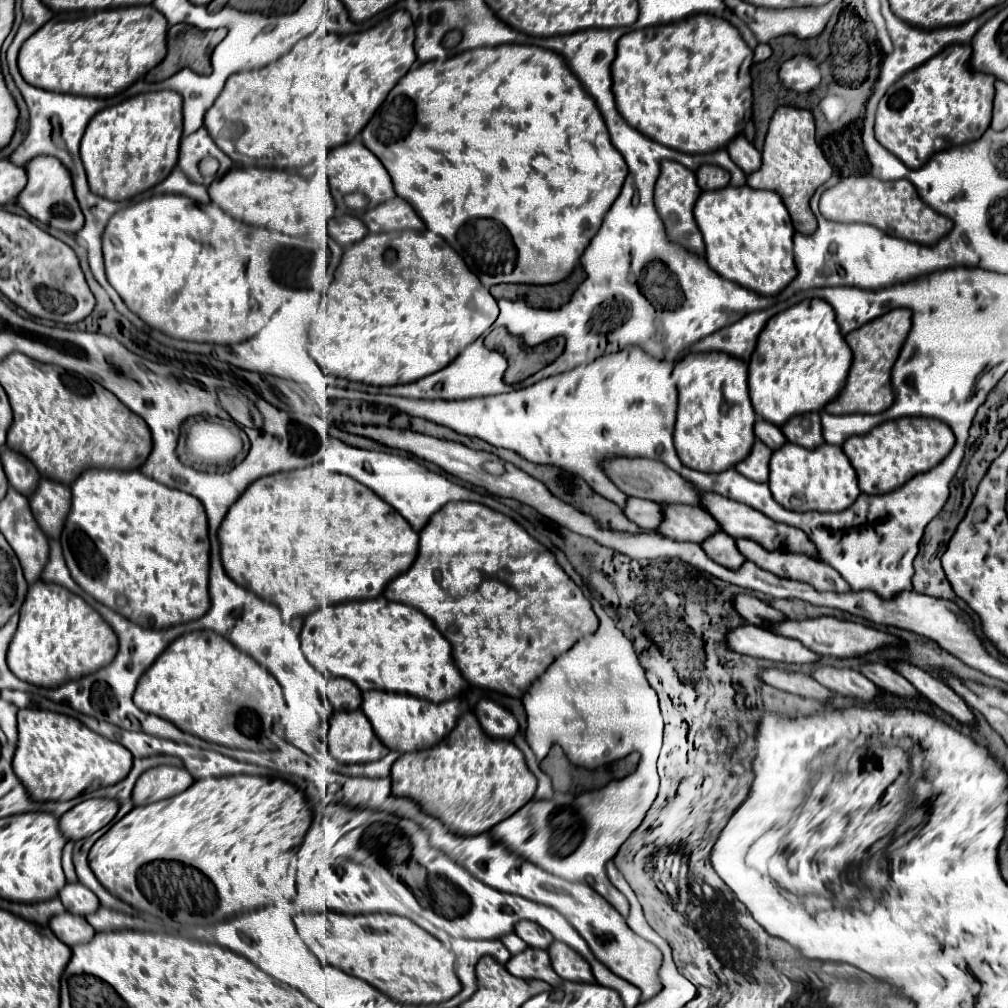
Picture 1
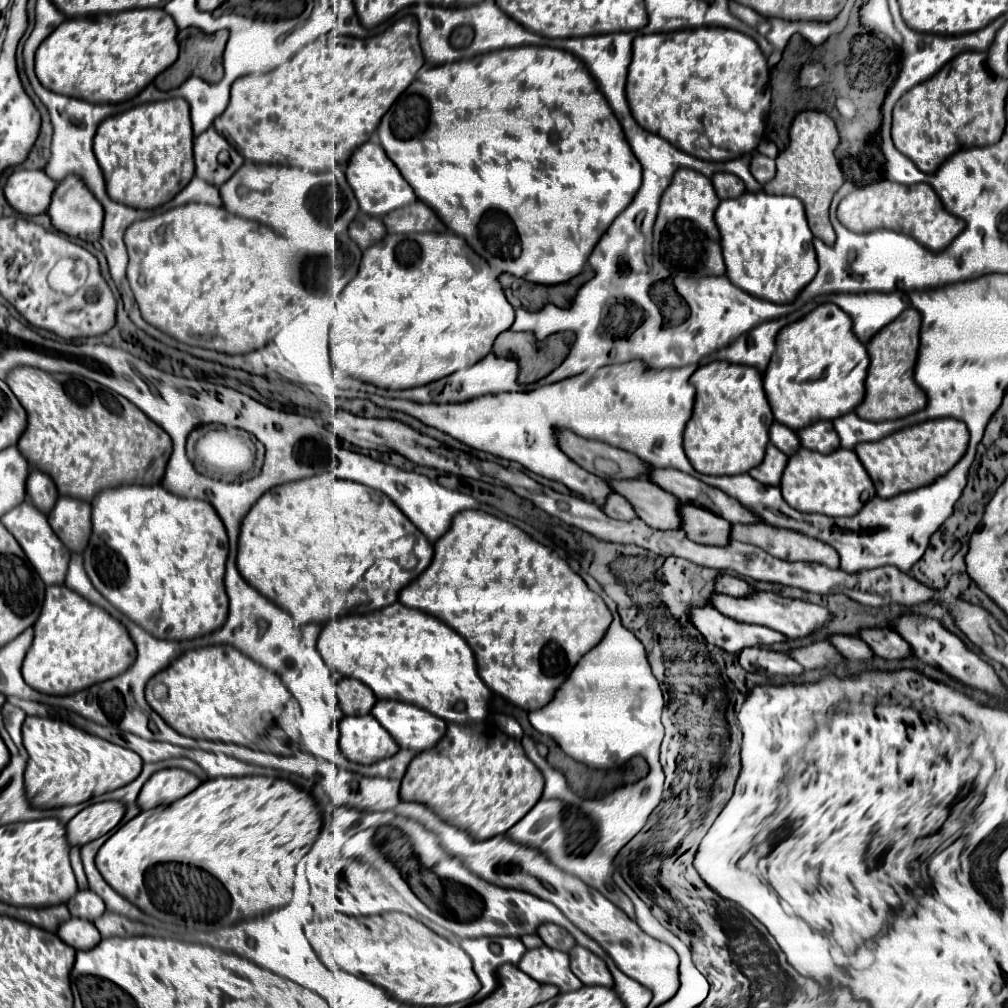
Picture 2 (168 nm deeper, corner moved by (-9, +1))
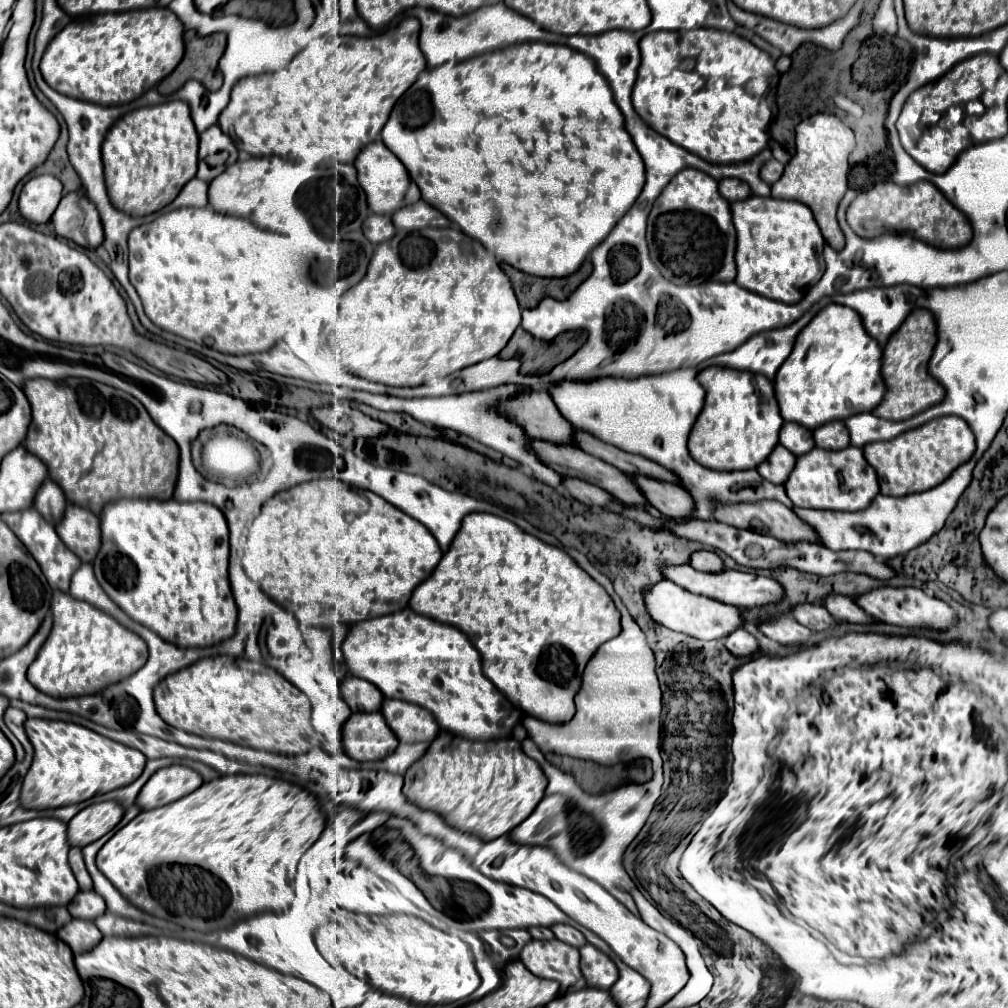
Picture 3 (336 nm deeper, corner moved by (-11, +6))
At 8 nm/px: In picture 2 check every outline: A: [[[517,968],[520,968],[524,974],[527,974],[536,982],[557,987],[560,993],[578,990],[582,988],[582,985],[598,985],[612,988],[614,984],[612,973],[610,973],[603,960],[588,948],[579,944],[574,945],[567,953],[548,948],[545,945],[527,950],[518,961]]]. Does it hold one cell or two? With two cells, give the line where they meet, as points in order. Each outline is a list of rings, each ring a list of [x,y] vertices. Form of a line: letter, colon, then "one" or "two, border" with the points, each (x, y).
A: two, border (567, 953), (569, 967), (582, 984)

